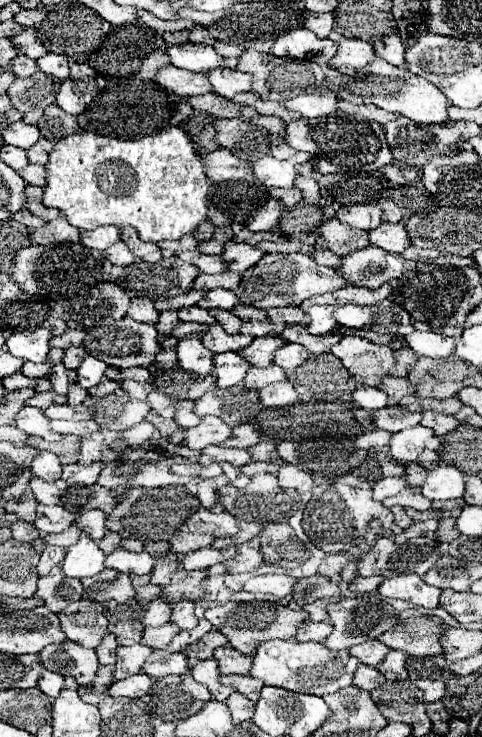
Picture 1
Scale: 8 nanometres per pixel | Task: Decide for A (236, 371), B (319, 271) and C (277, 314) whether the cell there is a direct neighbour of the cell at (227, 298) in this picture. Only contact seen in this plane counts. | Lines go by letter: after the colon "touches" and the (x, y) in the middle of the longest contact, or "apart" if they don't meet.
A: apart
B: touches (237, 296)
C: apart

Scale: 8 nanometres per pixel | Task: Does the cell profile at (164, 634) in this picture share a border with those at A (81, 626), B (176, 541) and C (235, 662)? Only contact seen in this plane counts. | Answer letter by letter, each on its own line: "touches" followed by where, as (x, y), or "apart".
A: apart
B: apart
C: apart

